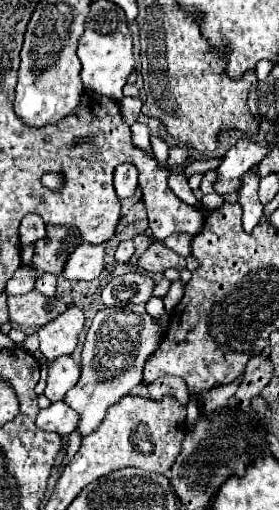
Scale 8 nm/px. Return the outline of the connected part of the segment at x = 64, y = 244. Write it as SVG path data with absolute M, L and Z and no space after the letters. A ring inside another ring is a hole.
M49 225L45 239L35 243L35 253L29 267L35 269L35 279L45 273L61 275L67 257L83 243L79 231L69 225Z

